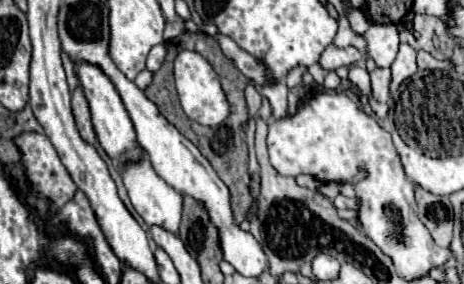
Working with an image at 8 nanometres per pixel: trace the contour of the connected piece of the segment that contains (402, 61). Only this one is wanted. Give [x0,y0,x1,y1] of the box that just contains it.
[391,45,417,91]

